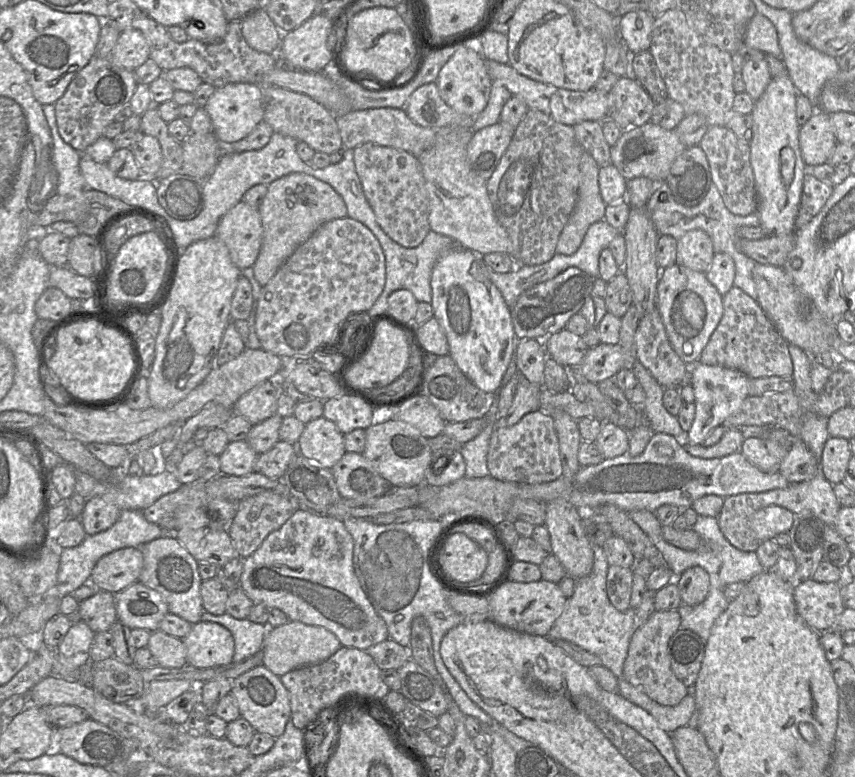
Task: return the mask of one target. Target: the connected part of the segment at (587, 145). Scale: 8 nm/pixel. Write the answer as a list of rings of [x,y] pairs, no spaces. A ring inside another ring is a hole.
[[[584,121],[572,127],[577,141],[599,166],[610,164],[611,147],[603,135],[602,122]]]

